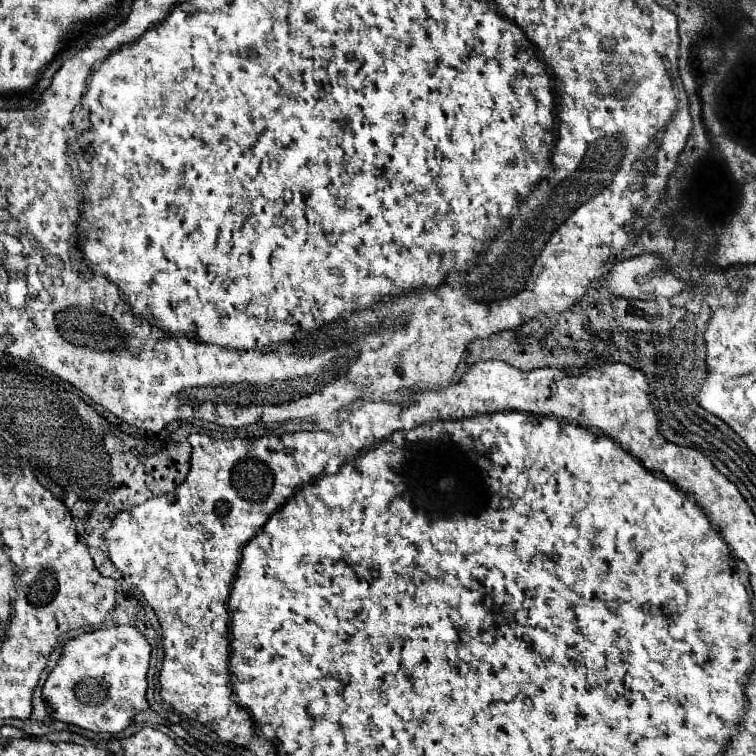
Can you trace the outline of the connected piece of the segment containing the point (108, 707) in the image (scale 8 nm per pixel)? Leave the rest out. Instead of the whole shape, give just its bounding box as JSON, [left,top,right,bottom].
[42,626,150,734]

